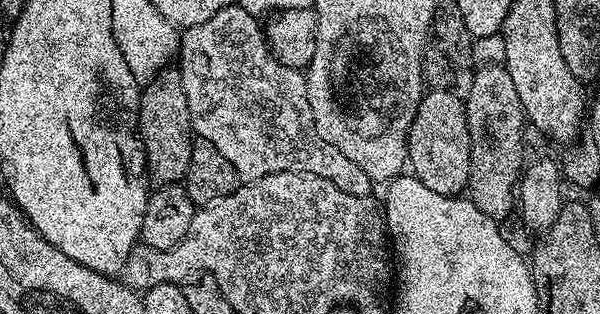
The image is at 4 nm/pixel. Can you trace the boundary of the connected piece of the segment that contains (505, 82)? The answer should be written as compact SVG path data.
M482 64L470 82L470 91L464 94L466 119L468 120L468 140L472 160L470 161L470 185L468 197L470 201L484 212L484 216L495 220L503 220L516 210L516 191L518 179L524 169L522 162L522 129L527 129L526 113L522 110L520 96L516 96L516 84L512 84L512 76L502 64Z

